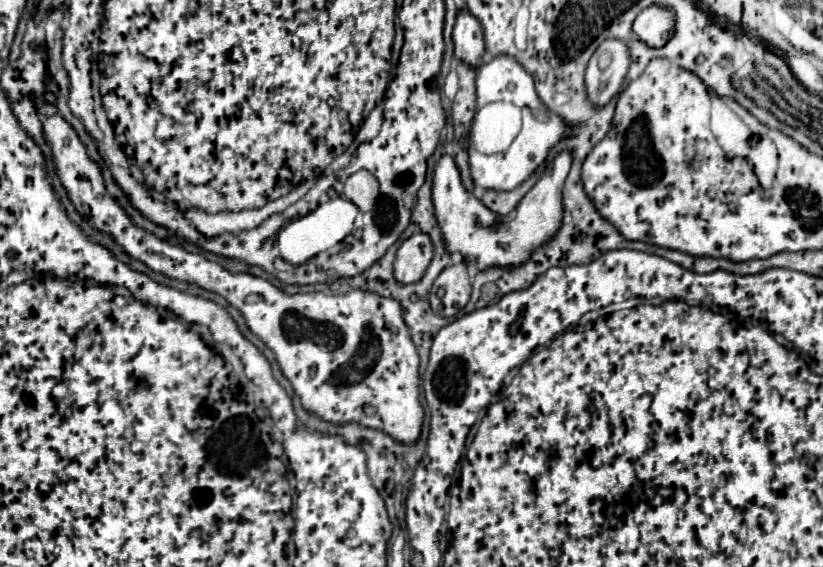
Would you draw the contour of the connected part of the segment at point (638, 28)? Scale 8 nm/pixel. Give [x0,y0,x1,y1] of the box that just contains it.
[632,4,676,48]

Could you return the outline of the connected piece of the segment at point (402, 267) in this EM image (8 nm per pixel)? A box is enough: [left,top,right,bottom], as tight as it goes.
[394,232,434,284]

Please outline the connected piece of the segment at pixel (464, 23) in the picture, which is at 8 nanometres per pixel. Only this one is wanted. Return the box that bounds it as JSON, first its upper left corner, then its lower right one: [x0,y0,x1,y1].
[454,8,484,66]

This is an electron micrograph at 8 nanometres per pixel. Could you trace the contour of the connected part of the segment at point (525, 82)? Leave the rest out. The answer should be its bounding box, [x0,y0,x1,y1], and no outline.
[470,54,570,190]

